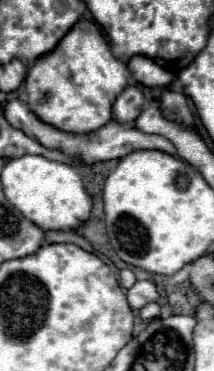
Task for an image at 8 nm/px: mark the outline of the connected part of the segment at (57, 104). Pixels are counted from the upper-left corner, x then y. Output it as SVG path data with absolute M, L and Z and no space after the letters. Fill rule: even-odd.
M79 20L53 52L31 66L23 86L27 106L39 120L63 132L91 134L111 122L111 106L127 86L127 80L129 70L115 60L101 28L95 22Z

